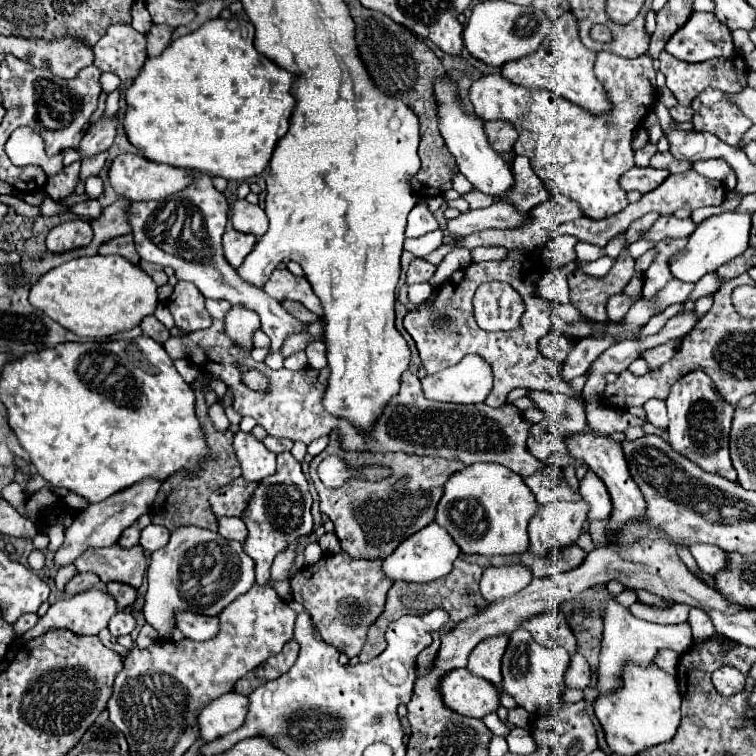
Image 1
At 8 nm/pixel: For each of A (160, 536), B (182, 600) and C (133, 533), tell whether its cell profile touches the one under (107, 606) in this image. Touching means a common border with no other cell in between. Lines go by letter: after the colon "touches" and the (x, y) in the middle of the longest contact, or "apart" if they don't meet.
A: apart
B: apart
C: apart

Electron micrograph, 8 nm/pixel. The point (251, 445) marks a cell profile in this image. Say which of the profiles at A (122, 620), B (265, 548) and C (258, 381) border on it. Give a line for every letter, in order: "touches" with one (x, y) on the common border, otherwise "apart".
A: apart
B: touches (274, 473)
C: apart

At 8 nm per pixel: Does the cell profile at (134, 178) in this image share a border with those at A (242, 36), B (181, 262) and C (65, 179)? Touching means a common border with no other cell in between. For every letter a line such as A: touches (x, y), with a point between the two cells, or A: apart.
A: touches (165, 163)
B: touches (171, 194)
C: apart

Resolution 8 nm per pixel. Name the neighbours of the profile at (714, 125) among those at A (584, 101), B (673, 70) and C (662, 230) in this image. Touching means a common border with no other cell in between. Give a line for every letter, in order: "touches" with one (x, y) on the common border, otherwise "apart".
A: apart
B: touches (706, 89)
C: apart

